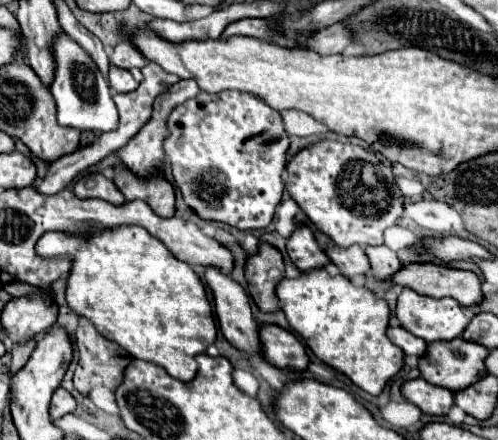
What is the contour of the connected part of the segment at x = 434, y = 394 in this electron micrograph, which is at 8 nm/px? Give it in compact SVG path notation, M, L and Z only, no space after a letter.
M421 377L405 381L401 385L401 395L427 415L445 415L453 405L453 393L449 389L431 385Z

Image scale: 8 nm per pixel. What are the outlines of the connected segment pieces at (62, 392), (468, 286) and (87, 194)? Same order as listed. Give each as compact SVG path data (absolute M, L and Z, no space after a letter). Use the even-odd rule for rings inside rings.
M59 387L59 389L53 393L53 399L51 399L51 407L49 407L51 419L57 421L57 419L61 419L63 415L73 413L75 407L77 407L77 403L75 403L73 395L71 395L67 389Z
M409 263L391 279L401 287L409 287L419 295L453 297L469 307L481 303L481 281L473 271L441 267L435 263Z
M95 173L91 175L91 179L83 179L83 181L77 181L75 183L75 195L79 199L91 199L91 197L97 197L97 199L105 199L113 205L121 205L125 203L125 197L121 195L121 191L115 187L113 181L109 181L105 175L101 173Z

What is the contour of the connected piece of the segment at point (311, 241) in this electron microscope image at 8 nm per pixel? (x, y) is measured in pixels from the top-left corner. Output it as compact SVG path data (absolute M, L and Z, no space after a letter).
M299 225L291 237L287 239L287 253L291 261L301 269L301 271L311 271L317 267L323 267L329 259L317 245L311 229L307 225Z

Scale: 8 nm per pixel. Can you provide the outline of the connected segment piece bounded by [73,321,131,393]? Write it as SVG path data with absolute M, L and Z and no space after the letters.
M81 323L77 327L77 349L79 365L75 369L73 383L81 393L89 393L91 379L101 377L103 385L115 389L121 383L123 369L131 363L127 351L117 343L103 339L91 323Z

